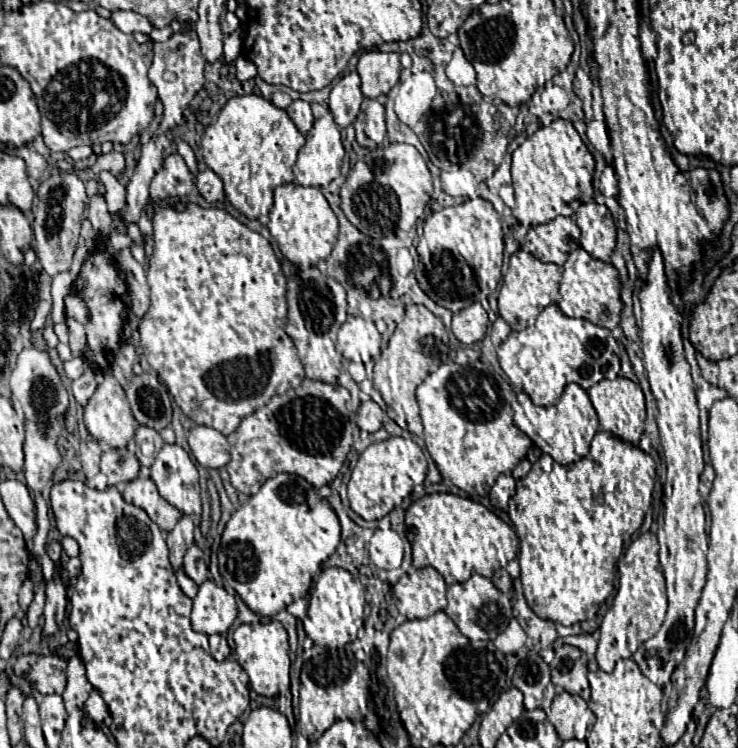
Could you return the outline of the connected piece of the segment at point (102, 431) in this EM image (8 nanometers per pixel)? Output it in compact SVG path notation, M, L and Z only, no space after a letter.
M106 376L94 396L84 406L84 424L88 432L112 448L124 448L136 432L136 420L128 408L124 388L116 378Z

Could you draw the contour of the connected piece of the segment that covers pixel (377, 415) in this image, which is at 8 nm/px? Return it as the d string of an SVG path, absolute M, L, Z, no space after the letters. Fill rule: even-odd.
M368 400L368 402L360 404L360 408L356 412L356 424L360 430L372 434L382 428L382 416L384 416L384 412L380 410L380 406L376 402Z

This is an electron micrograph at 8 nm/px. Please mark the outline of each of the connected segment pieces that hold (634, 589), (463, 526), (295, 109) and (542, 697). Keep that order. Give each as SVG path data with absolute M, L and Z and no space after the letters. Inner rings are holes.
M652 532L640 534L630 544L617 566L620 574L618 592L614 596L612 608L598 628L600 637L596 660L604 672L612 672L618 660L631 657L631 652L634 654L642 642L650 640L660 630L666 611L668 614L668 586L658 562L658 540Z
M426 494L416 500L406 510L406 536L412 544L414 568L436 568L447 585L466 582L472 574L492 578L504 562L514 560L518 554L518 536L512 526L480 502L454 494ZM500 540L510 540L510 548Z
M294 100L288 108L286 108L288 116L292 118L292 122L296 124L296 128L306 134L312 124L314 124L314 116L312 116L312 110L310 110L310 104L304 102L304 100Z
M530 654L516 666L512 684L524 694L526 710L540 708L548 718L552 708L552 698L557 693L554 684L550 682L550 668L540 654Z

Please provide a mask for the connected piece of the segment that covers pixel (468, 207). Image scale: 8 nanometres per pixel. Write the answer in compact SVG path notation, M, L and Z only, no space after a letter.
M484 198L442 208L424 222L424 234L416 250L428 280L424 292L436 304L458 312L474 302L484 302L496 290L502 278L502 216Z

